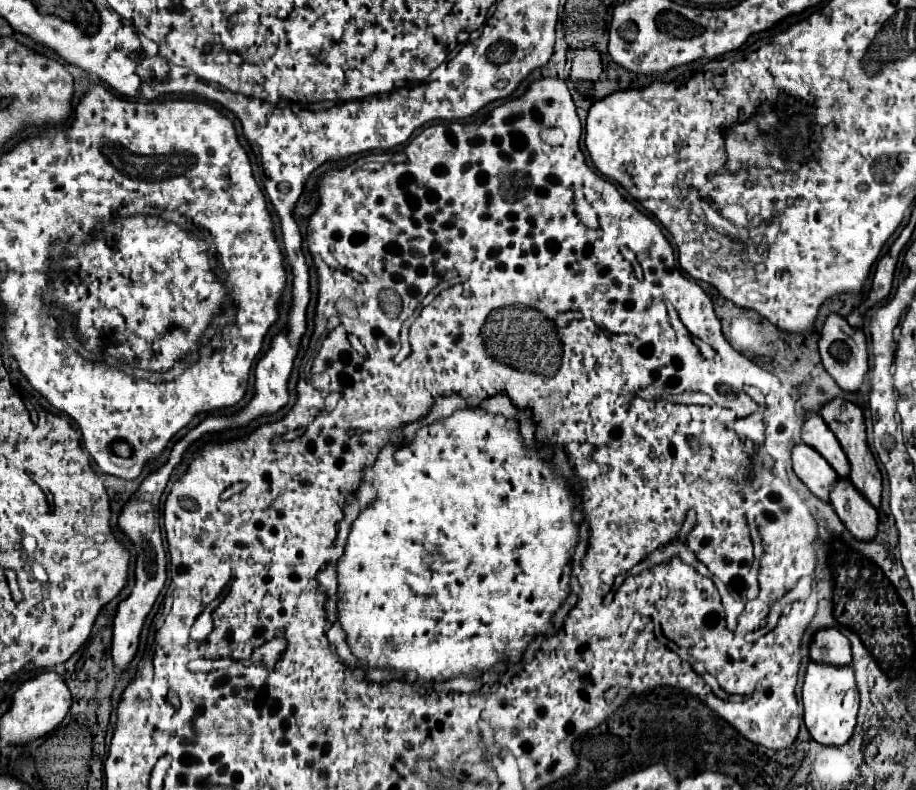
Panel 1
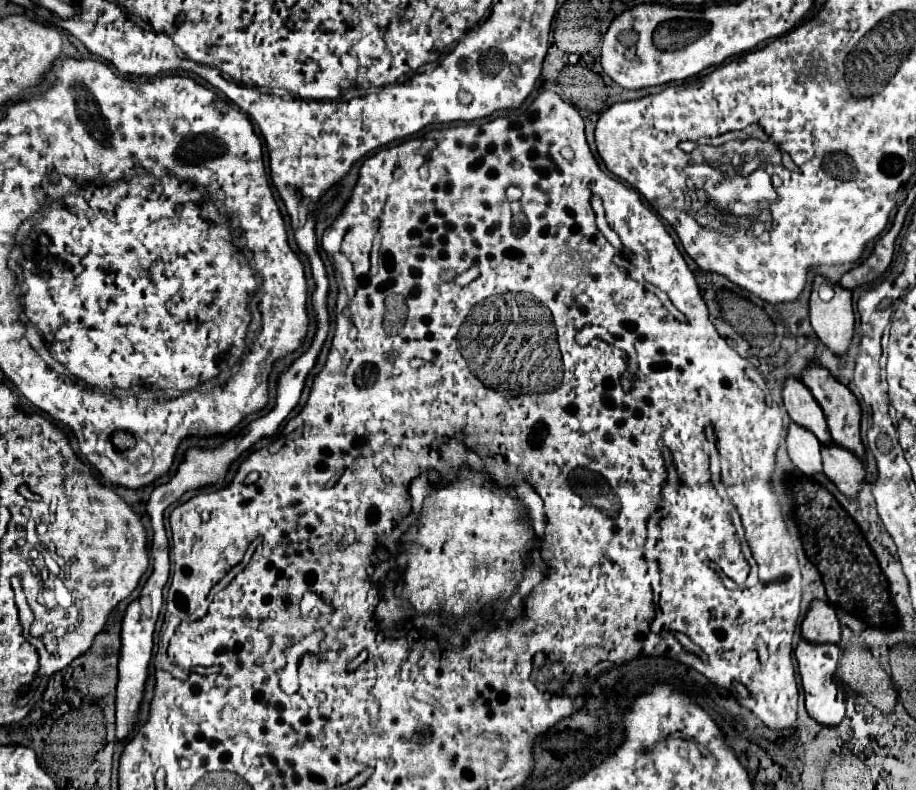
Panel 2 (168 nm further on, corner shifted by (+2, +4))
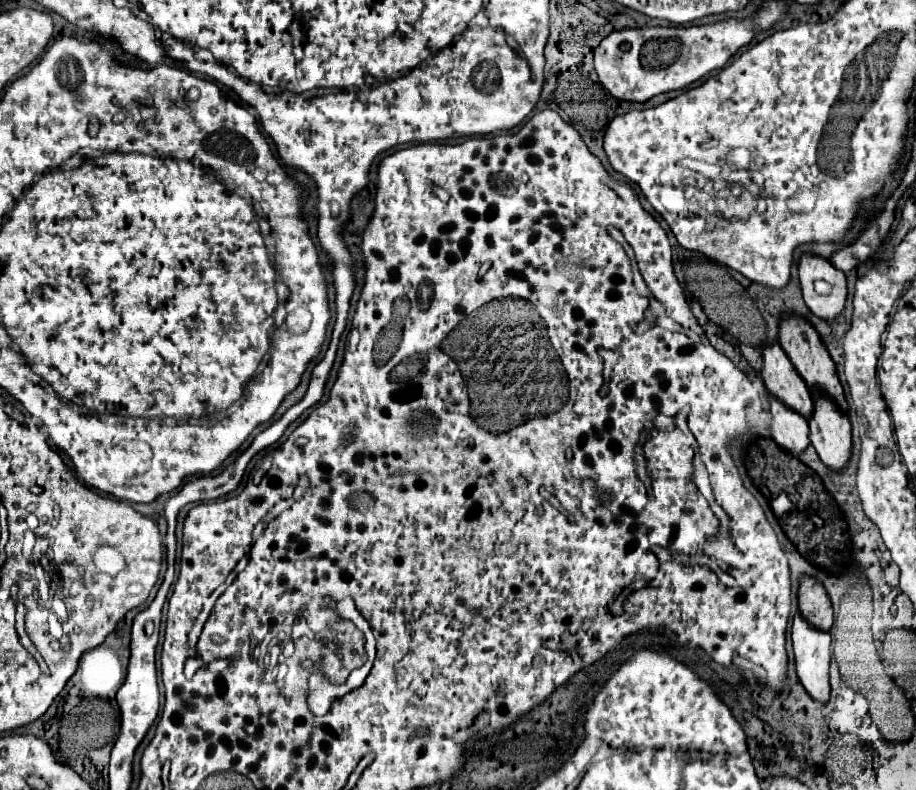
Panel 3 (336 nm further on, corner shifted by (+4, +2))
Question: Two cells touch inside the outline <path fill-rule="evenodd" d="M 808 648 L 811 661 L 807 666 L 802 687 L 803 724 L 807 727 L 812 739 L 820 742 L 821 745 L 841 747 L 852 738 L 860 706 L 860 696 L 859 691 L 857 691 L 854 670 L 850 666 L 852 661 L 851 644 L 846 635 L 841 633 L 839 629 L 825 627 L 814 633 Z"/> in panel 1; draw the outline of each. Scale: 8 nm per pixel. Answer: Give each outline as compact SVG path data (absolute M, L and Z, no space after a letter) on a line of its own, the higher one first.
M825 627L817 630L808 648L811 661L834 666L851 664L850 641L837 628Z
M810 661L803 682L803 724L821 745L841 747L852 738L860 706L853 667L834 666Z

